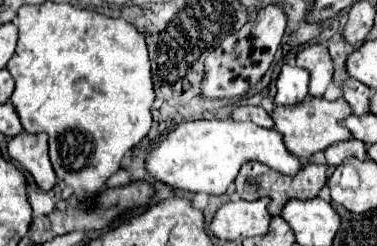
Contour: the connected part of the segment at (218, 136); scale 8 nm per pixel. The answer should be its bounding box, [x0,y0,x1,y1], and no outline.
[145,120,303,194]

